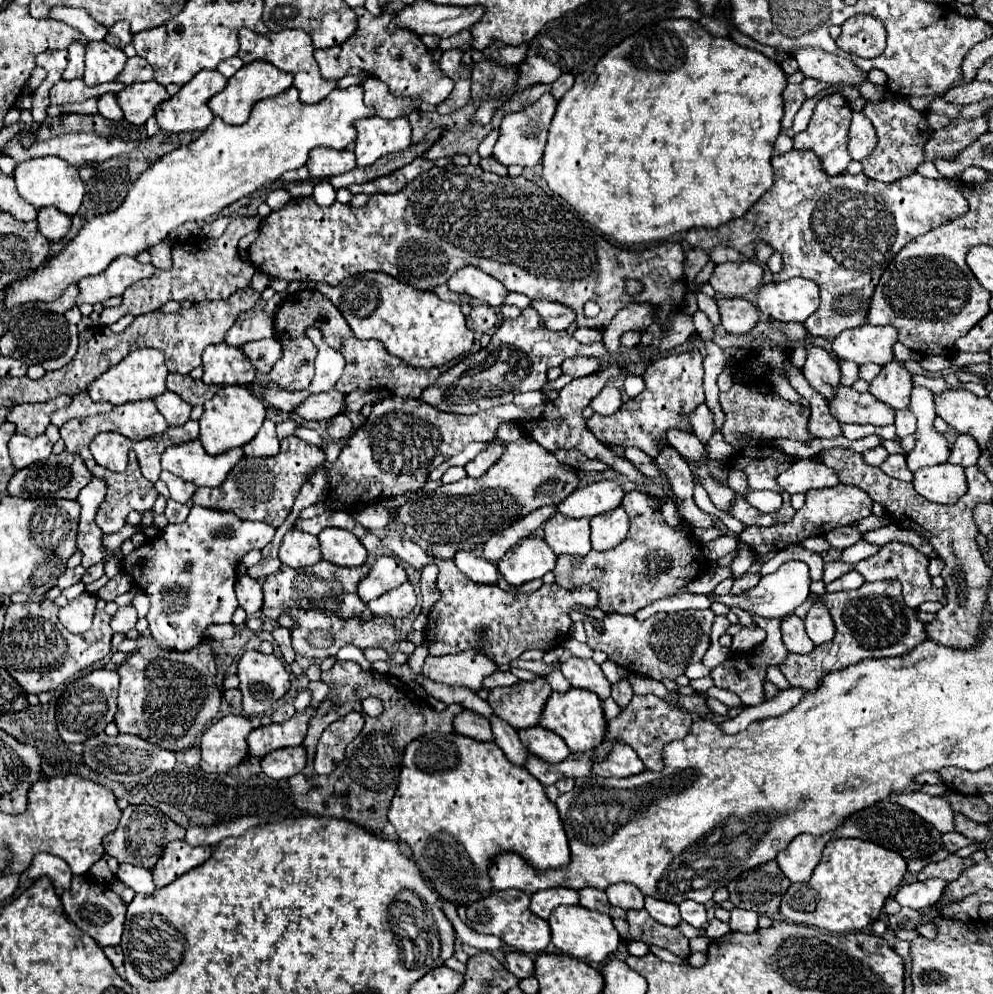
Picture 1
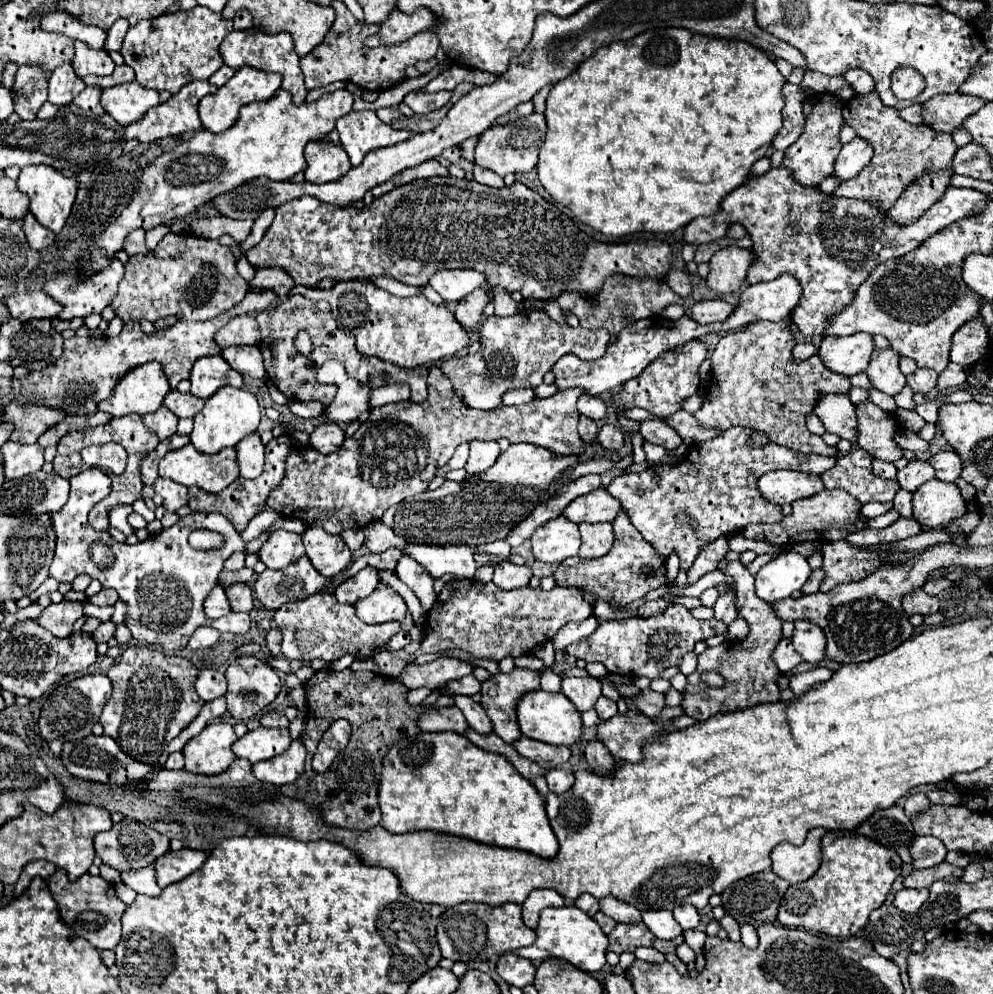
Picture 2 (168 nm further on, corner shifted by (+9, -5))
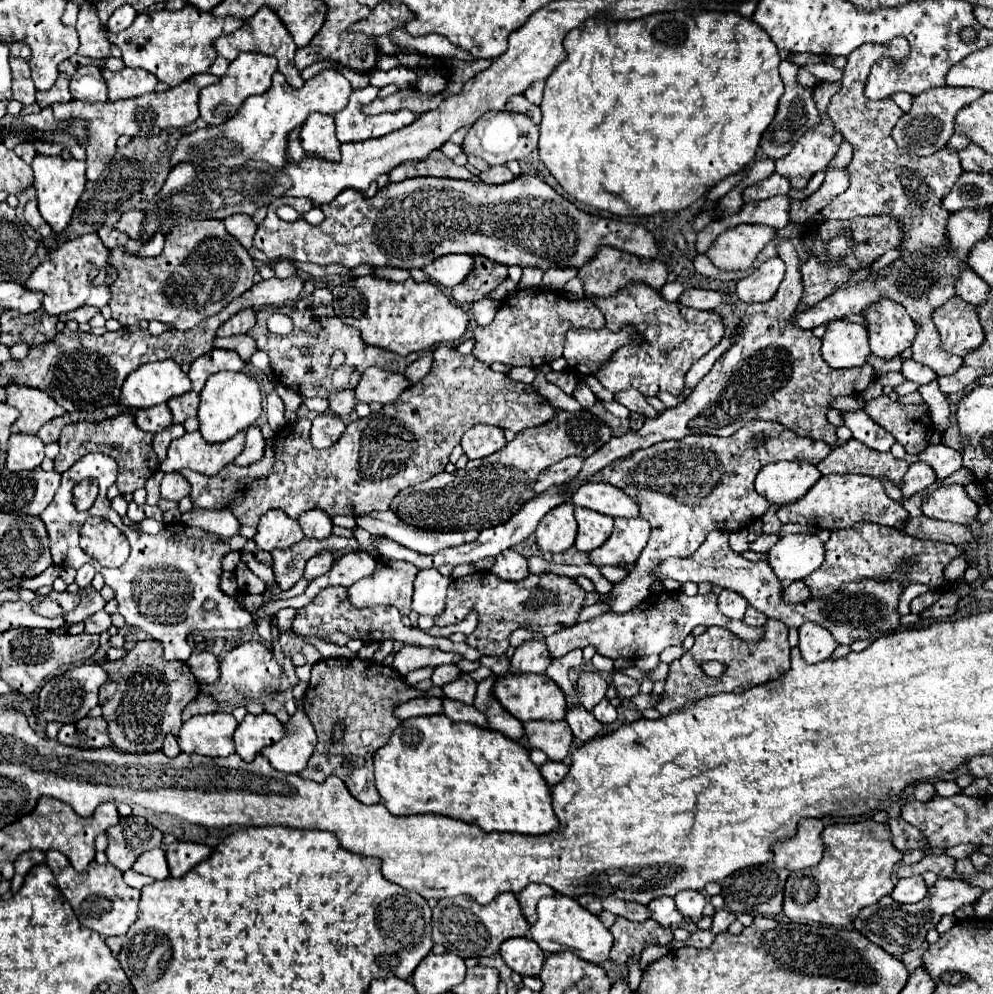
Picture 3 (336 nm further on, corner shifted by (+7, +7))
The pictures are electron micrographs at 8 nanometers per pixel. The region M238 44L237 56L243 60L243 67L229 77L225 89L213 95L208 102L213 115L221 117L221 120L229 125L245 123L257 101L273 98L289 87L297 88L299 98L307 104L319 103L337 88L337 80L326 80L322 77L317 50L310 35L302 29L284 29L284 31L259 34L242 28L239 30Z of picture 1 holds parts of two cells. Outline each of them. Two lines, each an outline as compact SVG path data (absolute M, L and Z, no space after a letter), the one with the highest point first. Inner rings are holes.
M242 28L239 30L238 44L237 56L243 60L244 64L267 61L275 65L277 69L293 73L294 87L297 88L299 98L303 103L319 103L337 88L337 80L326 80L322 77L316 55L317 50L313 46L310 35L302 29L284 29L284 31L268 31L265 34L259 34Z
M254 61L244 64L235 75L229 77L225 89L213 95L208 106L213 115L221 117L225 123L233 126L241 125L249 119L252 107L257 104L257 101L273 98L292 86L294 86L293 73L277 69L267 61Z

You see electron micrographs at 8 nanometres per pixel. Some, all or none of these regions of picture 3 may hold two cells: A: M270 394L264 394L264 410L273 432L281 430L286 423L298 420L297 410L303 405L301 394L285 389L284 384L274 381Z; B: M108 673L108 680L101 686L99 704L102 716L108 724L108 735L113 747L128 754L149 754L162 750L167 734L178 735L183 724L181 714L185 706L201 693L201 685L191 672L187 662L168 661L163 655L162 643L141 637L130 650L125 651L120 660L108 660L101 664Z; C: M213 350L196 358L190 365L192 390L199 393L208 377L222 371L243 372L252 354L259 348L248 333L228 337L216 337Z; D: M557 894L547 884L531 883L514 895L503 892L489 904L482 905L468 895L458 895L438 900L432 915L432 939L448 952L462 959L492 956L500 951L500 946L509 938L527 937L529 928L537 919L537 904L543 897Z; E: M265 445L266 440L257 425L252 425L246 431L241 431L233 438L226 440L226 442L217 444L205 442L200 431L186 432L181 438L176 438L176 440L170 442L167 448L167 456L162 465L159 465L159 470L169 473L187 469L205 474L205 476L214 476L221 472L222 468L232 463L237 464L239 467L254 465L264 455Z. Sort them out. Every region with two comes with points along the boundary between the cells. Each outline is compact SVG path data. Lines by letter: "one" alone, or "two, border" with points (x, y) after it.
A: two, border (272, 389), (283, 402), (284, 417), (287, 422)
B: one
C: two, border (215, 348), (221, 347), (233, 350), (245, 363)
D: two, border (517, 895), (516, 897), (523, 916), (530, 925)
E: two, border (245, 431), (243, 448), (234, 458), (234, 462)

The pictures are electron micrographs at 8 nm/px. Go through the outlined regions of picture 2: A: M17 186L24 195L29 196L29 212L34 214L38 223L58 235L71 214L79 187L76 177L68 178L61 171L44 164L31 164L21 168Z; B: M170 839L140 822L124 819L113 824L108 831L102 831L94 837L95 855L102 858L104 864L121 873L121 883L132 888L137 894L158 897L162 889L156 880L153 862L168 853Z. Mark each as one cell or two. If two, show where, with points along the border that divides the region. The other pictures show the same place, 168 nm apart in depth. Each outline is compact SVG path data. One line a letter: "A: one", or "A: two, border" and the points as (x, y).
A: one
B: two, border (152, 865), (144, 865), (121, 873)

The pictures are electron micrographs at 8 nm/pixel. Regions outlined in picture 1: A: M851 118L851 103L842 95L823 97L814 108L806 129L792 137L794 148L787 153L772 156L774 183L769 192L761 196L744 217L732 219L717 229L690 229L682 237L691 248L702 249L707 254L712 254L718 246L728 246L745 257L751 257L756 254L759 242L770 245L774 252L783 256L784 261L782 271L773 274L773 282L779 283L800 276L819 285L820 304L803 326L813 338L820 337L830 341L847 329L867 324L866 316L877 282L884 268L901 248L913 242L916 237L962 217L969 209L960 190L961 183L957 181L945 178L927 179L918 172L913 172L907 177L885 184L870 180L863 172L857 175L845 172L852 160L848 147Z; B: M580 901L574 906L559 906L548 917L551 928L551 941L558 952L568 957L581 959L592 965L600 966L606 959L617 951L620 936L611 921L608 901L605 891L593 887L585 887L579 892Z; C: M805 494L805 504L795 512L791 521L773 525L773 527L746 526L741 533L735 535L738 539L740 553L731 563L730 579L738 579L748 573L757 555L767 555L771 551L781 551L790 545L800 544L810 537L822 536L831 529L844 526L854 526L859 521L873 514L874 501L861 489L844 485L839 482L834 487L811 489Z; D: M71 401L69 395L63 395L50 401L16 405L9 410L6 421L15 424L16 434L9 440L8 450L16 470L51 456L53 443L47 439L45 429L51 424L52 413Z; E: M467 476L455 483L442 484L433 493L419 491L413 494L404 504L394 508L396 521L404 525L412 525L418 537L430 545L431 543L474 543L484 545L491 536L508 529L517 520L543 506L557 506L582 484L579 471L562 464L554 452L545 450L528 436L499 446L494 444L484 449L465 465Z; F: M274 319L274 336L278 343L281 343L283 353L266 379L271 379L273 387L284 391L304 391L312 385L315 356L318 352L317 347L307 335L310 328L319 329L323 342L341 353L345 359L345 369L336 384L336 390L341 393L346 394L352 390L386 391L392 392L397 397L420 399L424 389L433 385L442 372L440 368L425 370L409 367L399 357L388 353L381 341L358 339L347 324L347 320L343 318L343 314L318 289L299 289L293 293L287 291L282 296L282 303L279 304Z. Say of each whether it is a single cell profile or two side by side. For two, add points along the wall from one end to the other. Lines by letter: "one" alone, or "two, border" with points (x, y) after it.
A: two, border (794, 148), (811, 149), (820, 161), (821, 167), (831, 175), (844, 172)
B: two, border (578, 904), (593, 910), (608, 914)
C: two, border (738, 542), (744, 542), (757, 554)
D: two, border (16, 434), (20, 433), (32, 437), (44, 434)
E: two, border (504, 446), (499, 458), (480, 476), (467, 476)
F: one

